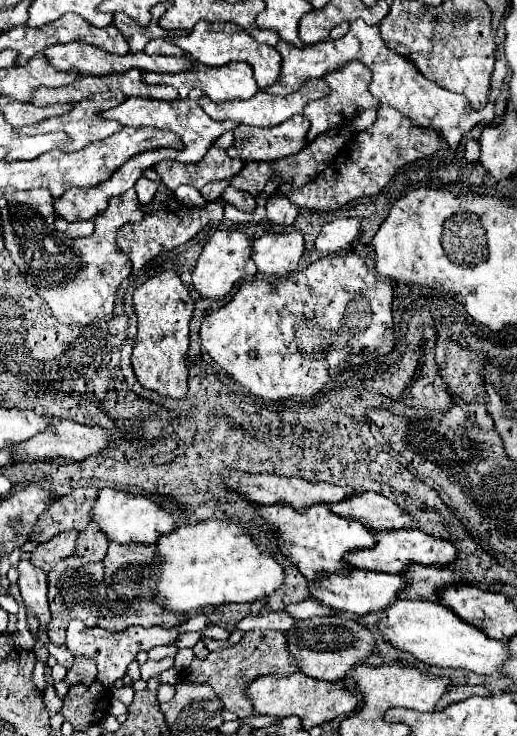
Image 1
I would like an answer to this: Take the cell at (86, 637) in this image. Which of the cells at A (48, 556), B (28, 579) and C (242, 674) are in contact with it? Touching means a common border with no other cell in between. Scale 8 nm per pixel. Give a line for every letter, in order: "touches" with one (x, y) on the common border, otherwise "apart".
A: apart
B: apart
C: apart

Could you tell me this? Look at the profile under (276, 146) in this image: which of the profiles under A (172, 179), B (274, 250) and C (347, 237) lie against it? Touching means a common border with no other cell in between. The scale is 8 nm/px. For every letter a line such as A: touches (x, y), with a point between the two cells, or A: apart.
A: touches (230, 146)
B: apart
C: apart

